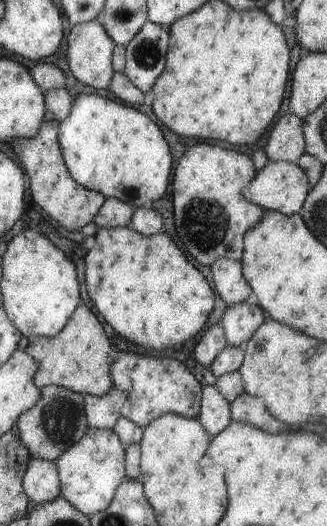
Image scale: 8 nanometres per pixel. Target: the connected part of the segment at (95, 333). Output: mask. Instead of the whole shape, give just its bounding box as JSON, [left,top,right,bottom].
[26,305,114,397]

